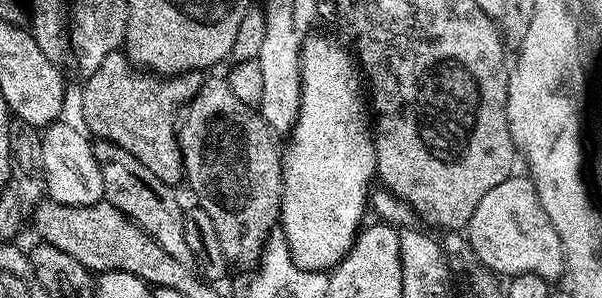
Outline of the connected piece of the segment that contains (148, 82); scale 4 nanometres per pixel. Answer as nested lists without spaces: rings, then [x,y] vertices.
[[[125,51],[113,52],[108,54],[108,58],[104,58],[104,62],[100,62],[100,66],[96,66],[96,70],[91,76],[87,76],[81,81],[83,83],[83,122],[81,121],[81,123],[91,137],[112,142],[116,146],[120,146],[120,150],[128,150],[128,154],[132,158],[136,158],[140,162],[140,166],[152,170],[152,174],[156,174],[156,178],[160,178],[160,182],[171,186],[178,186],[178,183],[181,185],[184,180],[184,173],[182,170],[182,151],[178,146],[176,117],[179,115],[180,106],[187,104],[201,90],[203,79],[204,76],[201,71],[184,72],[181,76],[169,78],[156,76],[133,67],[130,61],[126,59]]]

